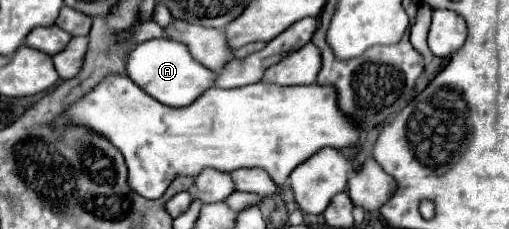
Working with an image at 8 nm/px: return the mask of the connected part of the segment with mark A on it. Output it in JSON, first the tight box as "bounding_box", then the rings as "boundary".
{"bounding_box":[126,36,216,108],"boundary":[[[164,36],[136,44],[126,56],[126,74],[146,94],[150,94],[158,102],[174,106],[174,108],[192,104],[204,90],[212,88],[212,82],[216,78],[216,74],[212,70],[204,68],[188,54],[188,48],[184,44],[168,40]]]}

